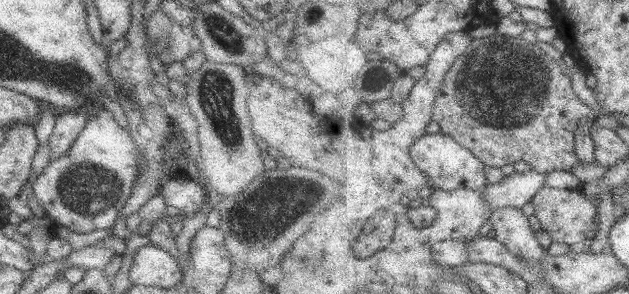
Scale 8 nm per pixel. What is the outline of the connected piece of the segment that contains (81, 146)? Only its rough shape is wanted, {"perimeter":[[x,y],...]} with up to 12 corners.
{"perimeter":[[95,107],[42,165],[52,227],[112,228],[138,179],[135,143]]}

